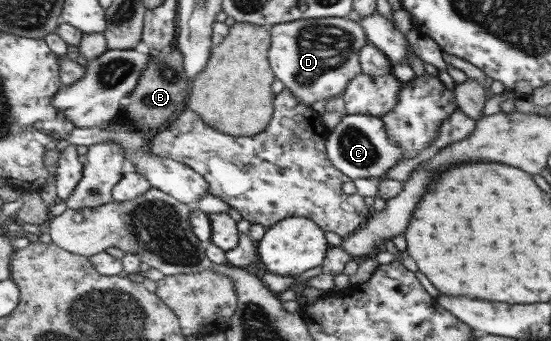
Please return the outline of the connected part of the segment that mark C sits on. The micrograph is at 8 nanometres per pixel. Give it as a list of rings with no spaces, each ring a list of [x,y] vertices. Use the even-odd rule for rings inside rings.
[[[368,114],[346,115],[328,137],[328,154],[336,168],[352,180],[384,179],[393,166],[406,160],[403,148],[391,140],[381,117]]]

